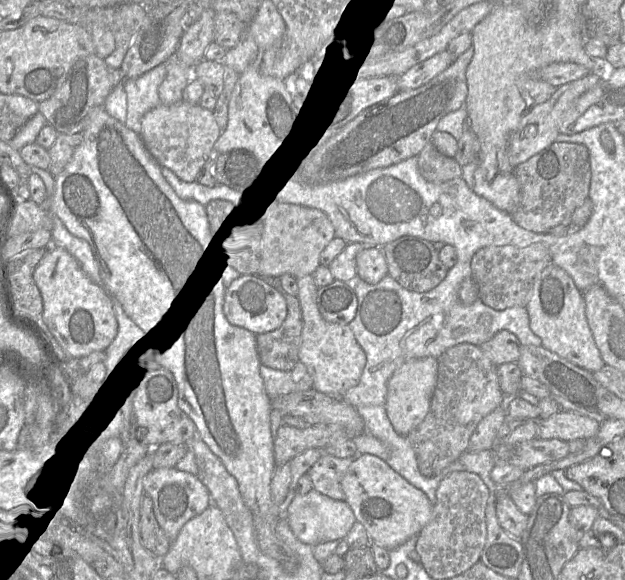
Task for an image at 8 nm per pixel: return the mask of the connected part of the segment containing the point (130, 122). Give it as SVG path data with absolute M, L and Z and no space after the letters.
M162 64L137 78L124 81L128 106L124 124L127 128L140 134L143 116L162 104L158 88L164 81L166 73L166 65Z

